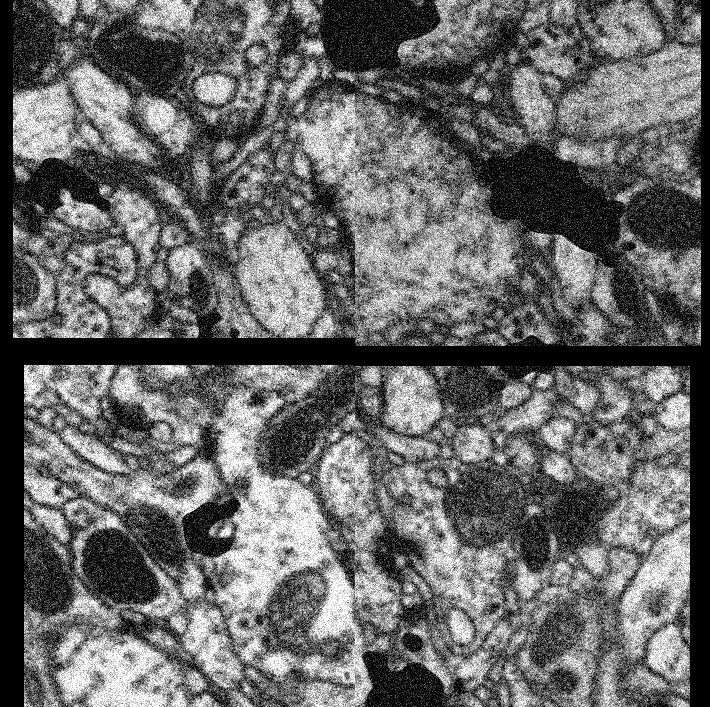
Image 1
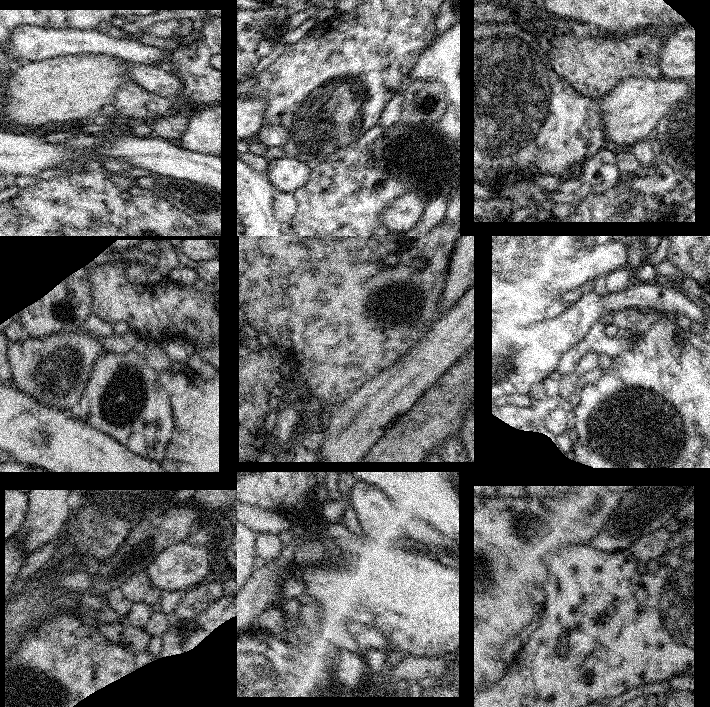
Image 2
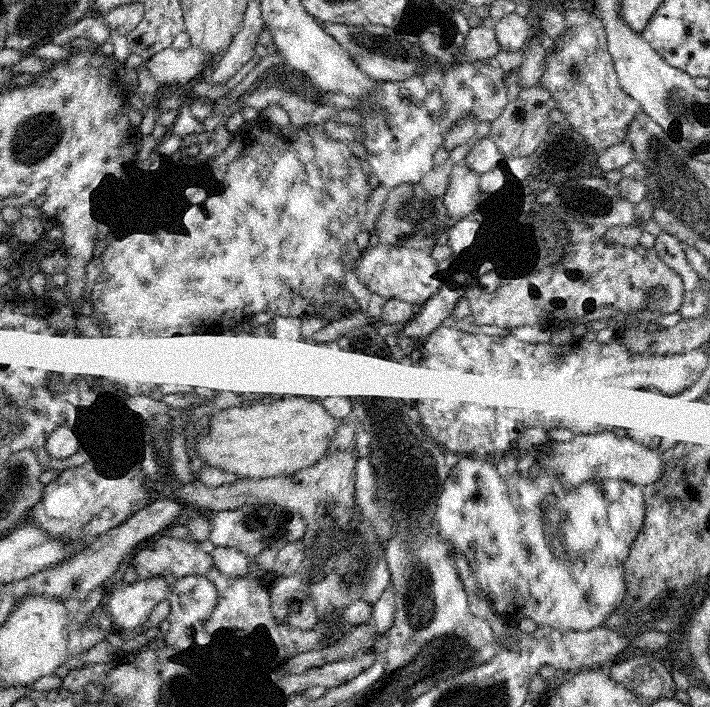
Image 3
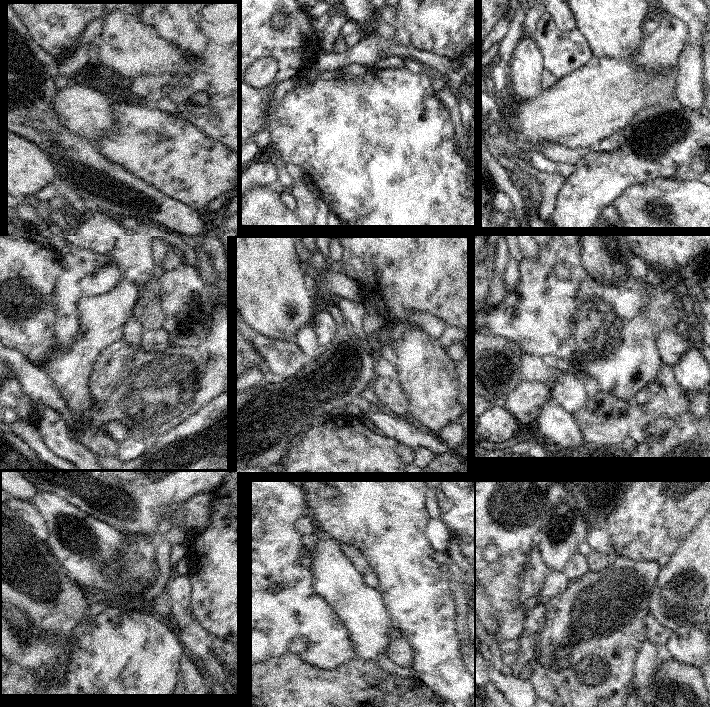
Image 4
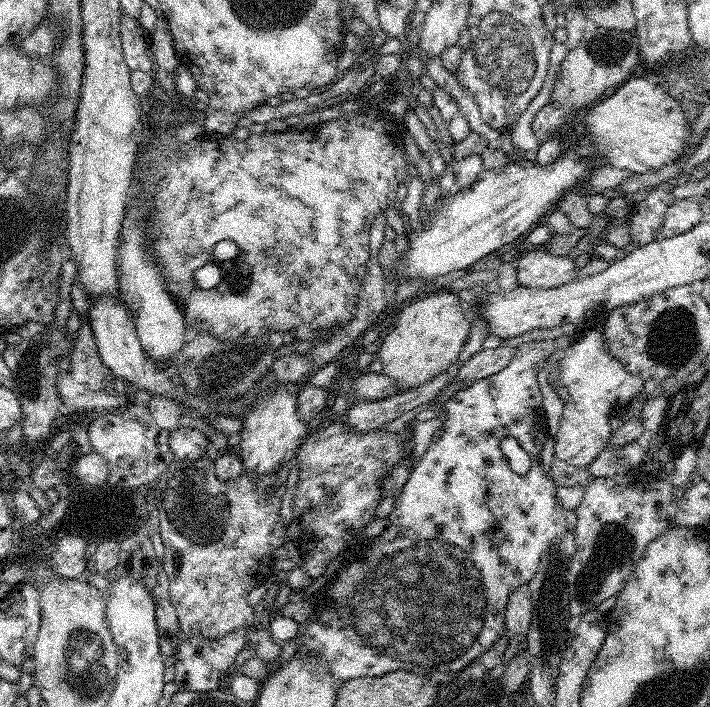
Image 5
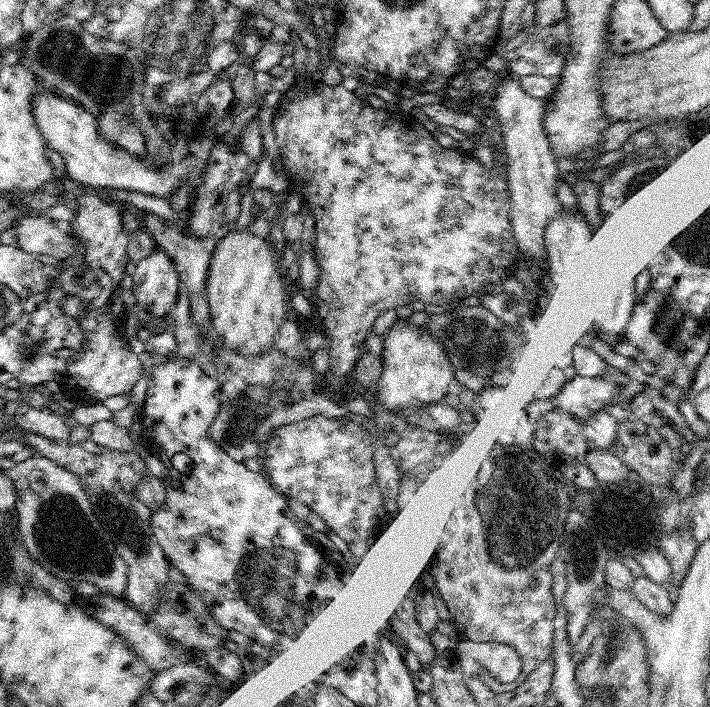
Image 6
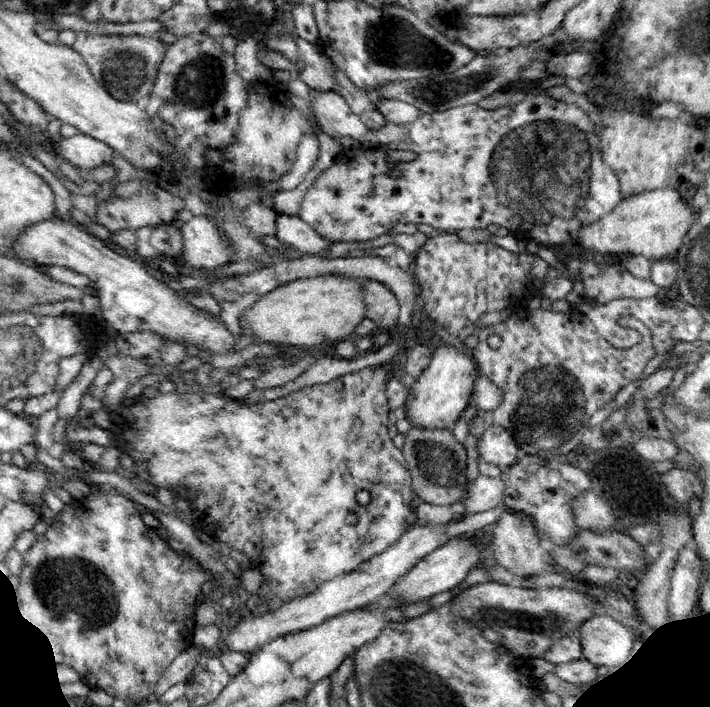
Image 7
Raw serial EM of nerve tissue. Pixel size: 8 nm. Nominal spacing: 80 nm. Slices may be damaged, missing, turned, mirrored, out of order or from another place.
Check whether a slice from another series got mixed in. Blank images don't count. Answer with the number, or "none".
none

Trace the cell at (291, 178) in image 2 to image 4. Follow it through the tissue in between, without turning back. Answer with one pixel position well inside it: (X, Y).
(495, 426)

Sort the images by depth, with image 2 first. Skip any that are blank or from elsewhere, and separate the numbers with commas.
2, 5, 7, 6, 1, 3, 4

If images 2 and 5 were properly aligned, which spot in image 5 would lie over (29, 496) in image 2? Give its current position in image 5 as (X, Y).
(160, 365)

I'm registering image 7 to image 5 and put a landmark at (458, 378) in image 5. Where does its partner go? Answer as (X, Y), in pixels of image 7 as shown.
(346, 254)

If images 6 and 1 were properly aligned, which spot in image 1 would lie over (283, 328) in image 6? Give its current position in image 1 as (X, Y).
(328, 328)

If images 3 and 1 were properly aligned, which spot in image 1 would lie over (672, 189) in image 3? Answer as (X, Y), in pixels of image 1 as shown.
(568, 613)

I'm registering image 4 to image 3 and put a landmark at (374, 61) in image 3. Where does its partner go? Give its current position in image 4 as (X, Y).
(599, 257)

